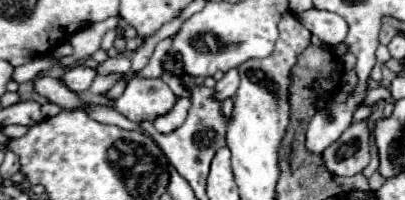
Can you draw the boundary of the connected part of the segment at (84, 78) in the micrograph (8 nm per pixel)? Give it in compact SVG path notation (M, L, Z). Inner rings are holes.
M79 64L79 66L73 66L73 68L69 68L69 70L65 72L63 82L65 82L67 88L71 88L73 92L83 92L83 90L87 90L87 88L91 86L91 82L93 82L95 76L97 76L97 72L95 72L93 68L87 68L87 66Z

